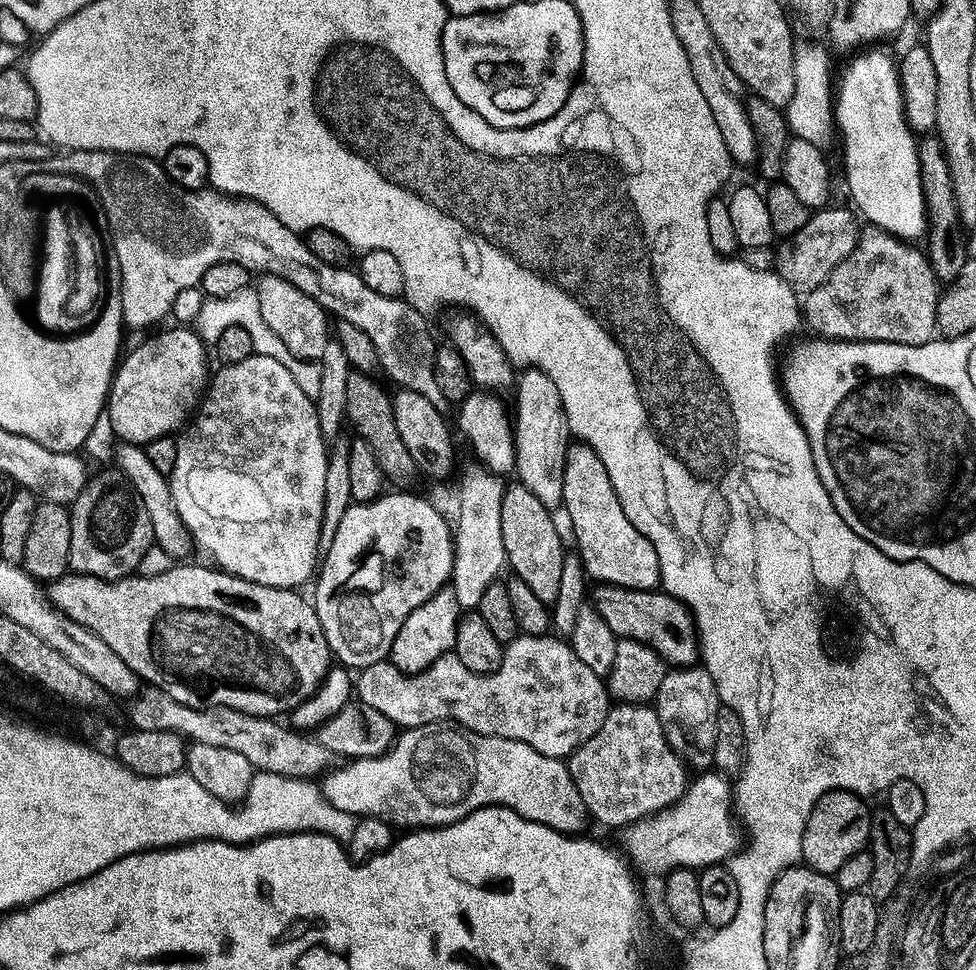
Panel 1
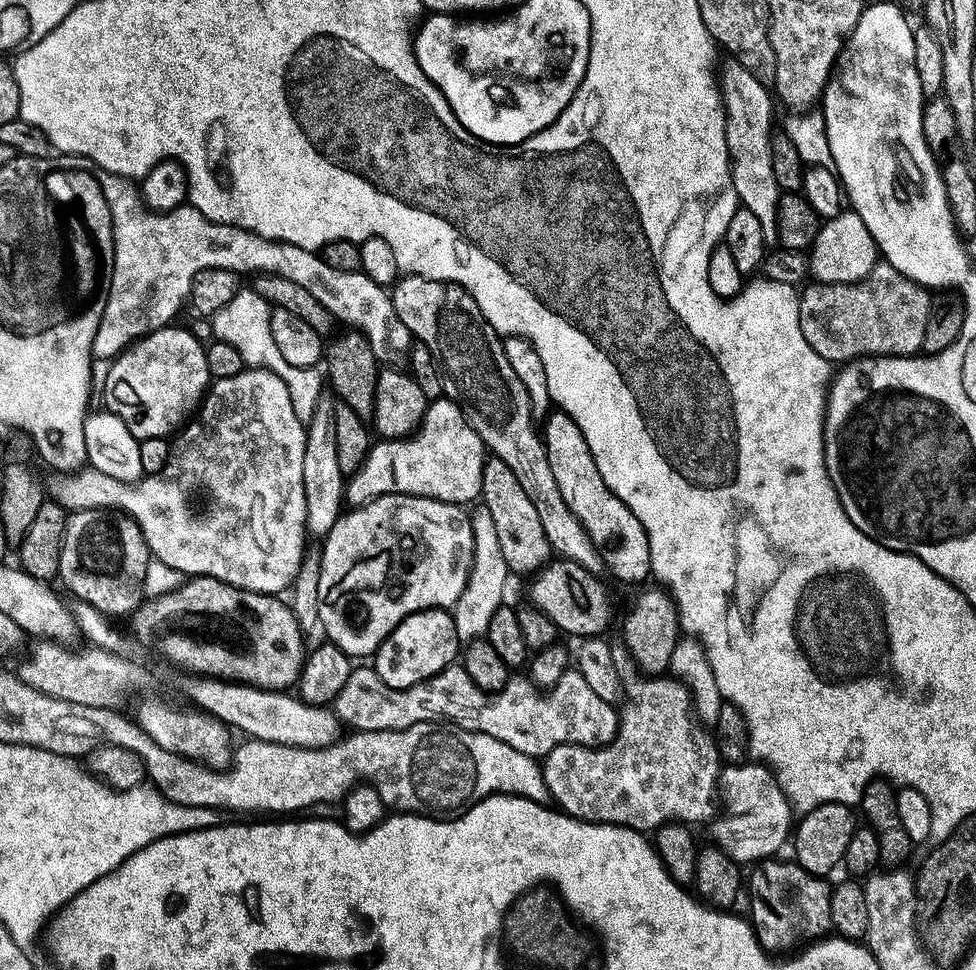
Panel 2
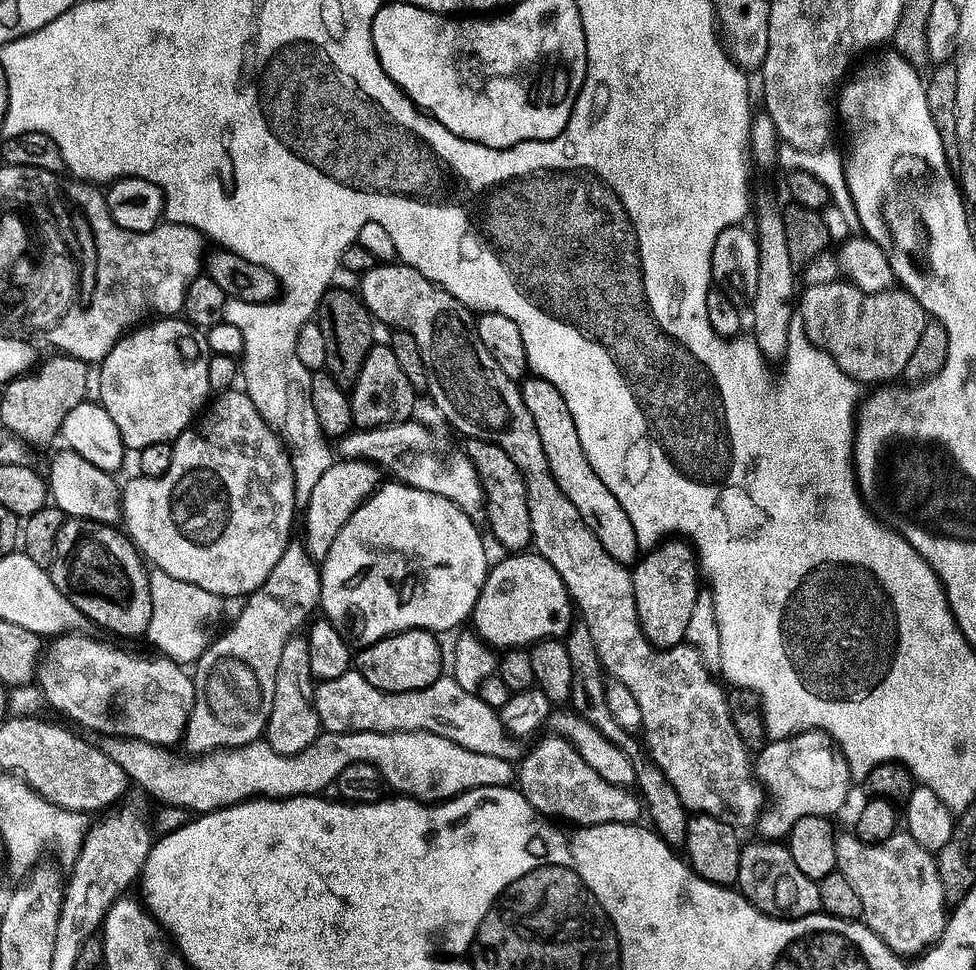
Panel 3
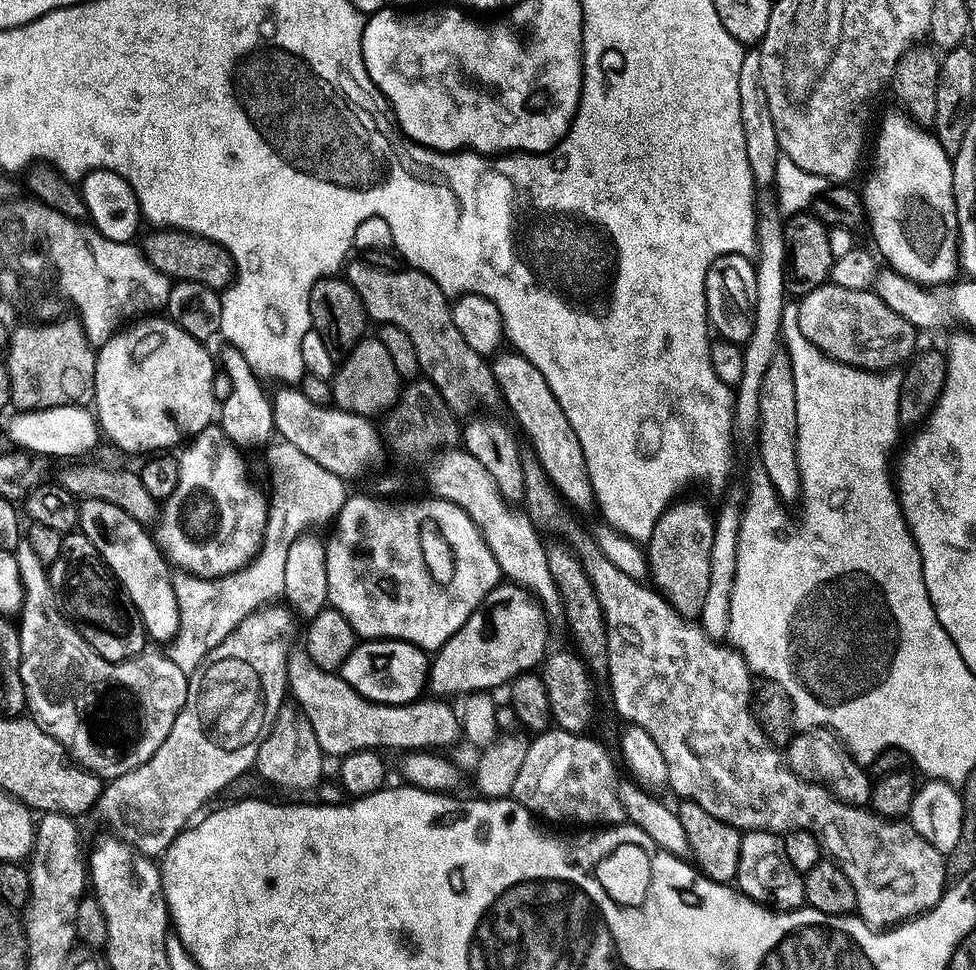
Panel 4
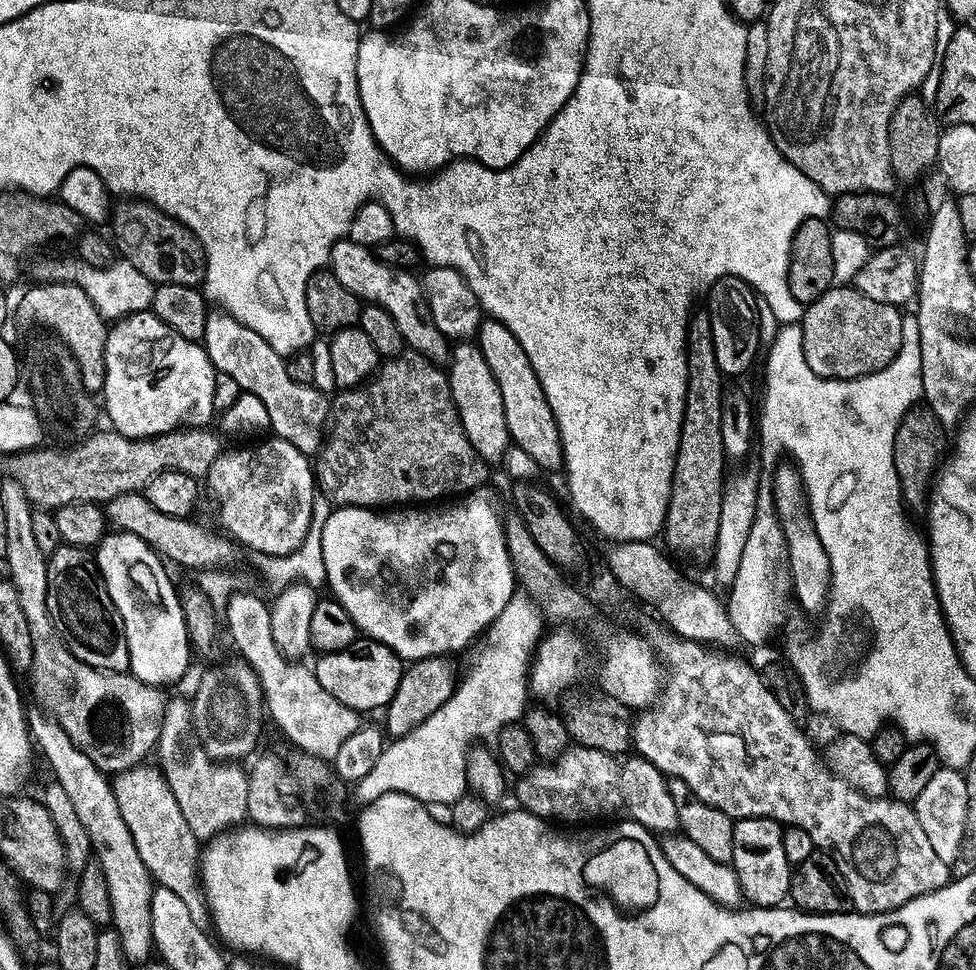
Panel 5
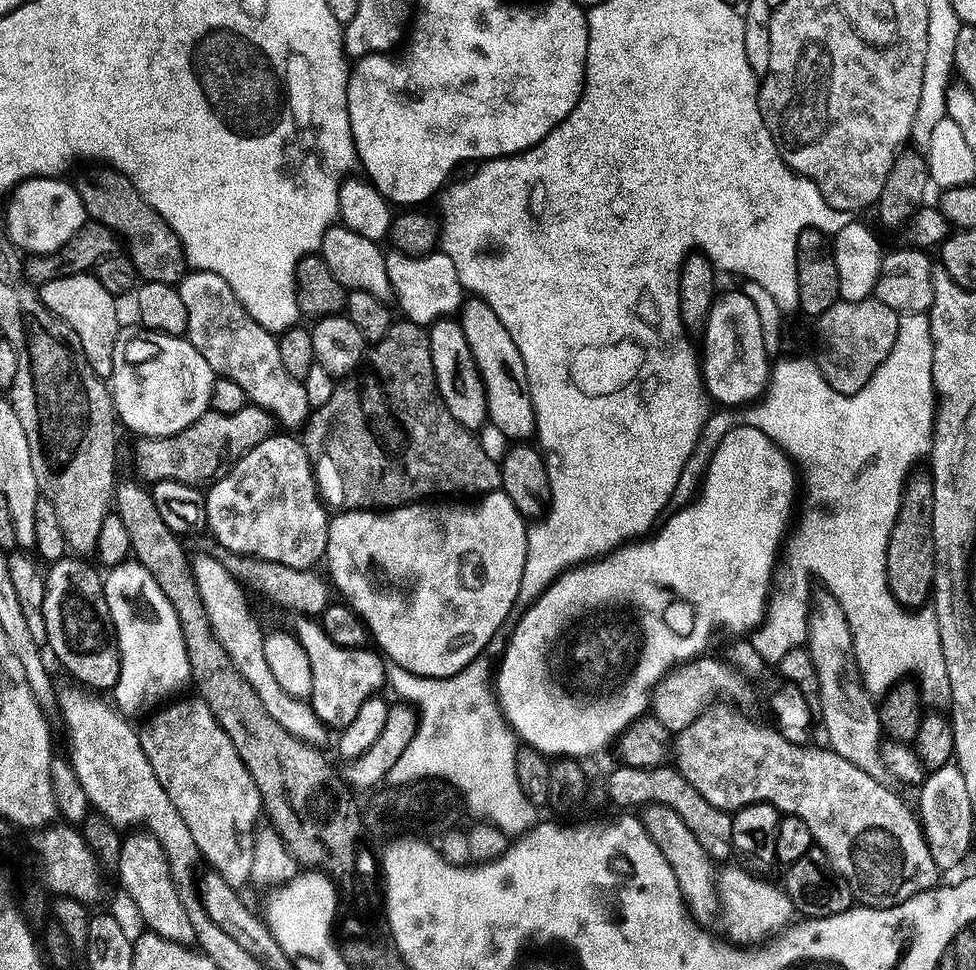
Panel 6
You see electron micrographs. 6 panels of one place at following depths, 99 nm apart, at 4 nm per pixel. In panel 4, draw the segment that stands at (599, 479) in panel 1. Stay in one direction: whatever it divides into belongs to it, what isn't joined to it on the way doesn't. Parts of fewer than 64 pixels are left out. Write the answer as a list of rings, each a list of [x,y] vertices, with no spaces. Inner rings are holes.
[[[515,350],[501,351],[491,361],[491,366],[503,403],[508,403],[513,418],[520,423],[519,431],[522,436],[524,431],[525,436],[523,439],[532,443],[529,444],[531,451],[536,453],[542,470],[560,499],[571,509],[588,512],[592,508],[593,511],[596,495],[586,466],[586,454],[582,454],[582,442],[578,442],[578,434],[574,434],[574,426],[570,426],[570,418],[566,418],[562,406],[558,406],[558,398],[554,398],[550,382],[542,378],[542,370]]]

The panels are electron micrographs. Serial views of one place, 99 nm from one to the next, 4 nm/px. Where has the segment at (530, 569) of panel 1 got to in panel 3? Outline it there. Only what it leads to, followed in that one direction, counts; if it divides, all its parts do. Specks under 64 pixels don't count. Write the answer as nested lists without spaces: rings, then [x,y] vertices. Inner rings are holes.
[[[469,439],[466,455],[472,461],[472,465],[478,470],[480,481],[486,493],[488,514],[486,517],[487,527],[492,527],[492,536],[507,551],[512,554],[520,554],[533,547],[532,523],[530,522],[530,506],[526,494],[526,482],[514,466],[510,454],[502,450],[496,444],[485,440]]]

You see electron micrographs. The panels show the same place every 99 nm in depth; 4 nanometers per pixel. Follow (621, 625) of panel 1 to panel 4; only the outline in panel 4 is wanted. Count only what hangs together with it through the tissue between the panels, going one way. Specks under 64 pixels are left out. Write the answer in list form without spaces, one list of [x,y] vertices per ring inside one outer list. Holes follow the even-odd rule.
[[[511,582],[501,583],[500,587],[488,595],[486,602],[466,622],[462,630],[446,646],[435,653],[430,664],[430,692],[436,698],[452,698],[448,696],[467,697],[473,692],[490,692],[494,688],[511,685],[513,680],[531,672],[537,666],[536,655],[539,652],[547,653],[548,648],[548,623],[549,617],[545,609],[541,608],[536,597],[527,588]]]

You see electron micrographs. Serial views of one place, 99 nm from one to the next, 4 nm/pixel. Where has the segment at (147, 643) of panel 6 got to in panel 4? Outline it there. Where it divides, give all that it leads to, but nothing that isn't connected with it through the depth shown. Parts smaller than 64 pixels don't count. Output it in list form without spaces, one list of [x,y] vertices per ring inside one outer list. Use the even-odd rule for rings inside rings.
[[[85,499],[80,504],[79,531],[98,550],[112,575],[116,577],[123,593],[144,619],[144,628],[153,641],[172,642],[179,634],[179,608],[175,598],[173,569],[156,543],[153,533],[141,525],[126,510],[110,502]]]

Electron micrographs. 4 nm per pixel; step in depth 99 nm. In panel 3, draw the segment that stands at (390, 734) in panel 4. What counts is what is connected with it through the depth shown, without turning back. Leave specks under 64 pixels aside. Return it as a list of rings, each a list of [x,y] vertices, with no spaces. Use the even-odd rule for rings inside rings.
[[[349,675],[337,680],[325,680],[315,689],[316,710],[328,734],[337,732],[433,732],[446,738],[474,754],[497,756],[507,761],[512,752],[513,741],[505,731],[498,712],[486,704],[479,695],[462,690],[456,679],[441,678],[435,680],[421,692],[379,692],[374,686],[356,678],[350,683]]]

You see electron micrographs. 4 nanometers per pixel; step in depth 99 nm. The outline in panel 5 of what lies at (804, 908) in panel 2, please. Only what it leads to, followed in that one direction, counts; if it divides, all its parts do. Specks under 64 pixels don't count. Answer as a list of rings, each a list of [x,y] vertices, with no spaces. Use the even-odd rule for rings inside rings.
[[[737,820],[735,826],[731,866],[740,879],[743,899],[758,908],[783,905],[791,897],[794,875],[794,865],[786,858],[785,825],[776,820]]]

